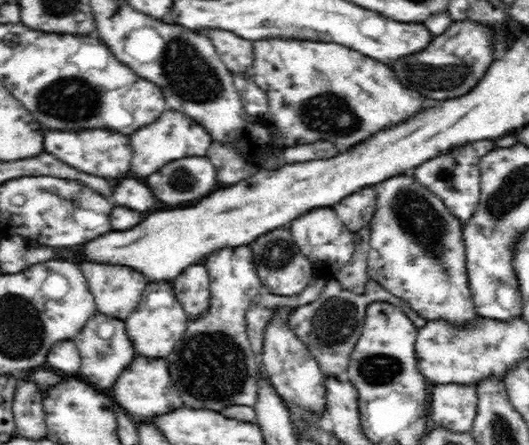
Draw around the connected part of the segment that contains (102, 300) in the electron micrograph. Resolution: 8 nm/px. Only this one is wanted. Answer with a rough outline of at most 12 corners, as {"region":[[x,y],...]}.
{"region":[[81,263],[96,311],[125,319],[148,279],[128,265]]}

